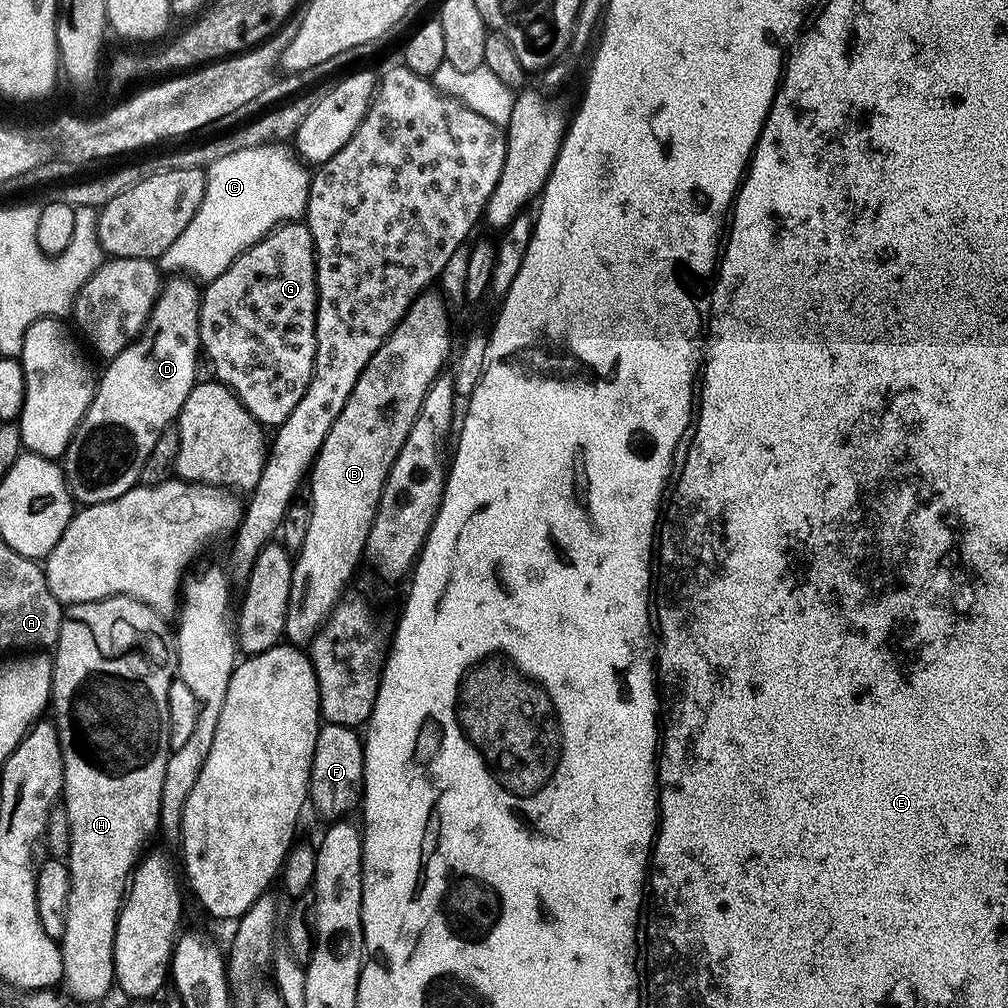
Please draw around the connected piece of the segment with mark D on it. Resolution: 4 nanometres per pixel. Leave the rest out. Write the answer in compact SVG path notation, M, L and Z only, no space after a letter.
M176 274L171 278L163 281L162 287L156 301L152 307L152 313L148 316L148 320L144 323L144 328L140 335L132 341L131 344L126 345L122 351L112 360L107 361L104 376L99 377L96 393L90 402L90 406L86 410L86 414L82 418L82 422L78 422L78 426L74 430L74 434L70 438L70 442L66 446L62 457L62 471L64 479L68 482L68 493L72 495L73 501L77 505L87 506L90 504L101 504L102 502L110 502L114 498L118 498L122 494L126 494L130 489L137 487L140 479L140 471L142 470L142 462L146 462L146 454L150 454L150 450L154 450L154 442L158 442L158 438L162 434L162 430L166 430L179 417L182 410L182 402L186 402L186 398L196 387L198 377L196 377L196 356L201 355L200 351L200 298L202 295L201 289L198 287L195 279L189 278L184 274Z

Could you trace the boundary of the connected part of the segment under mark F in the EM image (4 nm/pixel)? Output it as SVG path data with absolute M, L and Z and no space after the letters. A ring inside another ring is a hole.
M325 723L321 727L316 745L314 746L314 758L312 759L312 777L308 779L308 790L310 793L311 807L316 807L320 816L325 816L325 821L336 822L347 812L352 812L361 807L362 793L364 791L364 746L357 729L338 726L337 724Z

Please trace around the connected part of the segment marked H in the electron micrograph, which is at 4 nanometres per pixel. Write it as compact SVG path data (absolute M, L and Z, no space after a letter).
M107 596L107 598L105 598L105 600L95 600L95 601L94 601L94 602L82 602L82 603L81 603L81 604L69 604L69 605L67 605L67 607L65 607L65 608L64 608L64 621L63 621L63 622L62 622L62 626L61 626L61 627L60 627L60 633L59 633L59 634L58 634L58 638L57 638L57 639L56 639L56 643L55 643L55 645L54 645L54 655L53 655L53 656L52 656L52 699L51 699L51 701L50 701L50 716L51 716L51 719L52 719L52 720L53 720L53 721L54 721L54 723L55 723L55 725L56 725L56 733L57 733L57 734L58 734L58 738L59 738L59 739L60 739L60 745L61 745L61 746L62 746L62 762L63 762L63 763L64 763L64 791L63 791L63 793L62 793L62 807L63 807L63 808L64 808L64 809L65 809L65 810L66 810L66 814L67 814L67 815L68 815L68 817L69 817L69 818L70 818L70 854L69 854L69 855L68 855L68 859L67 859L67 861L66 861L66 863L67 863L67 865L68 865L68 873L69 873L69 874L70 874L70 898L69 898L69 899L68 899L68 909L67 909L67 910L66 910L66 930L65 930L65 931L64 931L64 933L63 933L63 934L62 934L62 938L61 938L61 939L60 939L60 940L59 940L59 942L58 942L58 943L59 943L59 946L60 946L60 953L61 953L61 954L62 954L62 966L63 966L63 967L64 967L64 979L63 979L63 981L62 981L62 984L63 984L63 987L65 987L65 986L66 986L66 987L68 987L68 992L69 992L69 993L68 993L68 992L67 992L67 995L68 995L68 996L69 996L69 997L71 997L71 999L72 999L72 1000L73 1000L73 1001L75 1001L75 1000L74 1000L74 999L76 999L76 1000L100 1000L100 999L102 999L102 998L103 998L103 996L104 996L104 995L106 995L106 994L107 994L107 992L108 992L108 991L110 991L110 990L111 990L111 991L113 991L113 988L114 988L114 981L115 981L115 978L116 978L116 975L115 975L115 974L114 974L114 934L115 934L115 933L116 933L116 917L117 917L117 916L119 916L119 915L120 915L120 908L121 908L121 907L122 907L122 905L124 905L124 898L125 898L125 895L126 895L126 893L127 893L127 891L128 891L128 885L129 885L129 883L130 883L130 881L131 881L131 879L132 879L132 873L133 873L133 872L135 872L135 870L136 870L136 866L137 866L137 864L139 864L139 863L140 863L140 861L141 861L141 859L142 859L142 857L143 857L143 856L144 856L144 855L145 855L145 852L146 852L146 847L145 847L145 848L144 848L144 843L146 843L146 842L147 842L147 840L148 840L148 839L150 839L150 838L151 838L151 836L152 836L152 835L154 835L154 834L155 834L155 832L156 832L156 835L157 835L157 832L158 832L158 829L159 829L159 828L160 828L160 803L161 803L161 802L162 802L162 778L166 778L166 762L167 762L167 761L168 761L168 758L169 758L169 755L170 755L170 747L169 747L169 748L168 748L168 699L170 699L170 698L171 698L171 696L172 696L172 680L173 680L173 684L174 684L174 656L173 656L173 653L172 653L172 652L171 652L171 651L170 651L170 640L169 640L169 637L168 637L168 640L167 640L167 638L166 638L166 637L164 637L164 624L166 624L166 620L165 620L165 617L162 617L162 616L160 616L160 615L158 615L158 614L157 614L157 613L156 613L156 612L155 612L155 610L154 610L154 609L153 609L153 608L151 608L151 607L150 607L150 606L146 606L146 605L145 605L145 604L143 604L143 602L141 602L141 601L140 601L140 600L135 600L135 599L134 599L134 598L130 598L130 597L129 597L129 596Z

